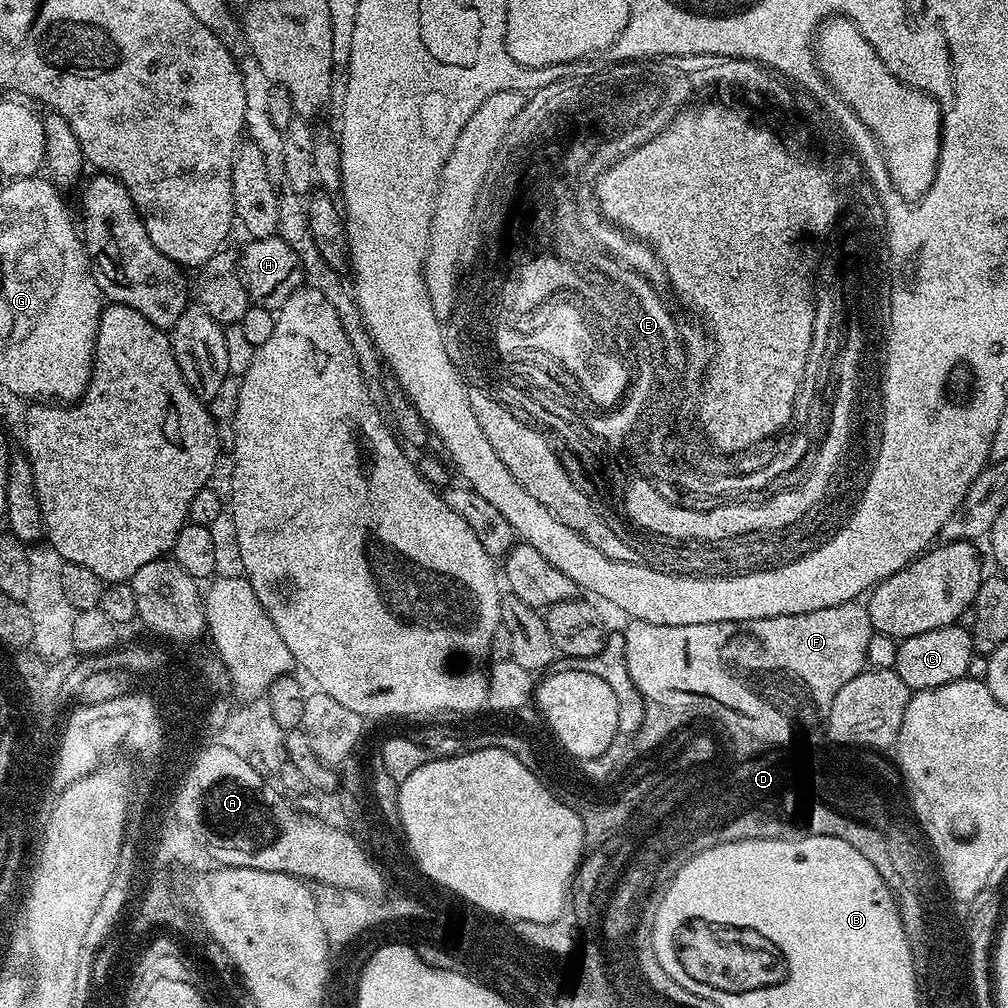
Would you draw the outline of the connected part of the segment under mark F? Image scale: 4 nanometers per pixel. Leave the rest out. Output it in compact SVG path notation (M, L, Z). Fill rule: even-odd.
M860 602L835 604L822 610L767 616L757 620L698 622L678 626L633 619L627 623L622 628L626 638L626 666L630 670L630 678L634 678L634 686L638 686L646 700L651 697L656 697L656 700L734 700L734 708L748 712L748 720L754 718L756 735L769 738L770 746L788 746L796 740L795 734L790 734L790 738L786 736L786 722L776 712L758 702L766 700L758 690L770 690L770 670L794 670L814 686L818 700L834 700L838 690L842 690L850 678L865 671L868 663L866 646L870 646L873 634L868 609Z

